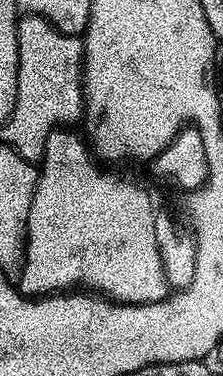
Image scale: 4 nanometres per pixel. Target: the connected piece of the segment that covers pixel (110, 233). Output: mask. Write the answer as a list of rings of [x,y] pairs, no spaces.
[[[69,128],[53,130],[47,136],[45,154],[39,161],[37,187],[31,200],[26,262],[19,281],[21,293],[49,296],[52,290],[69,292],[74,288],[84,288],[117,304],[146,306],[162,302],[171,287],[165,279],[159,244],[155,240],[159,214],[153,211],[148,192],[133,182],[120,182],[115,175],[100,170],[86,139],[80,133],[72,132]]]

